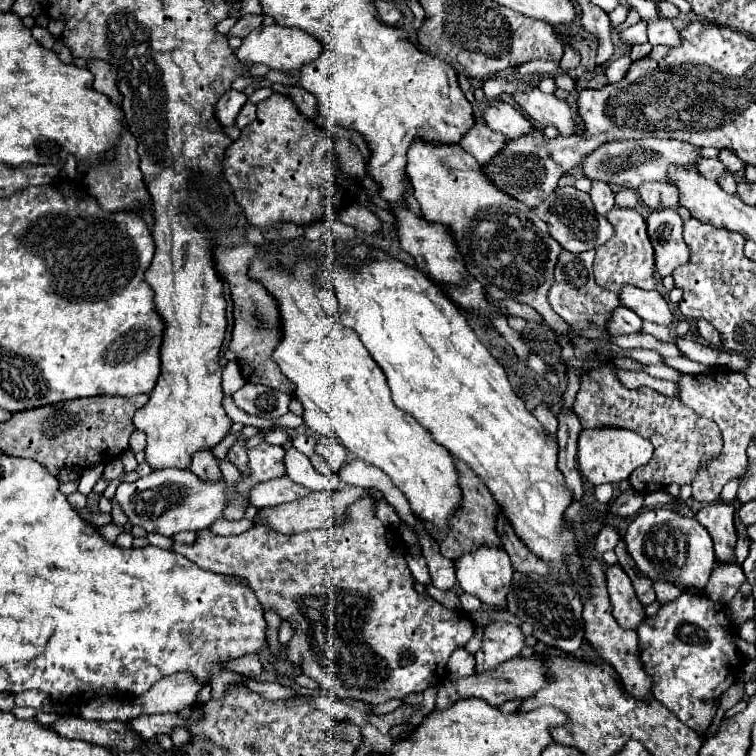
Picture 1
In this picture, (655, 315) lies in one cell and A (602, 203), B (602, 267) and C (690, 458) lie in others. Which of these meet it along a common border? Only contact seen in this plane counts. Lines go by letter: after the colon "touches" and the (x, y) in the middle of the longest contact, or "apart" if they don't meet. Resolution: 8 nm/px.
A: apart
B: touches (636, 287)
C: apart

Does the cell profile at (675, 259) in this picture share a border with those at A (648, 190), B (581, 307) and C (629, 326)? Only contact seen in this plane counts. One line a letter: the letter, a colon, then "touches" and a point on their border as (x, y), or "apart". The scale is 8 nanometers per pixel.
A: touches (664, 208)
B: apart
C: apart

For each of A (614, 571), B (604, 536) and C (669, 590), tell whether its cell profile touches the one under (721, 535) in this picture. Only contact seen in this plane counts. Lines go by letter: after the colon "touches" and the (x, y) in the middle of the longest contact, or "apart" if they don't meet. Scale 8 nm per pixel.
A: apart
B: apart
C: apart

